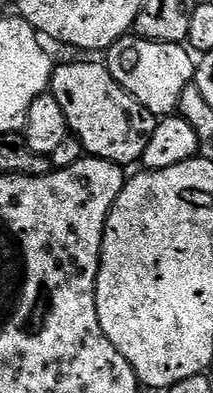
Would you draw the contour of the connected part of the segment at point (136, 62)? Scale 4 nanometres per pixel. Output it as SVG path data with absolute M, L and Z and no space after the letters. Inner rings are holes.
M137 34L121 36L106 49L104 63L112 78L116 78L140 106L159 118L177 113L180 94L184 94L184 86L194 83L196 71L196 60L189 47L146 40Z

